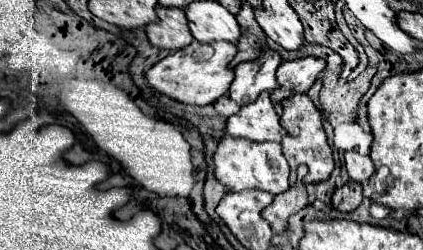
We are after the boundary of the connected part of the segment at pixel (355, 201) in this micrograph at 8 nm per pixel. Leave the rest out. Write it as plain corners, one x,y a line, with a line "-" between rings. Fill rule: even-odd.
349,181
343,187
335,189
333,207
339,211
353,211
361,205
361,201
363,201
363,193
361,193
361,183
357,181

